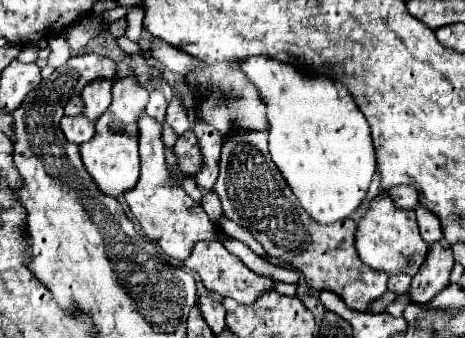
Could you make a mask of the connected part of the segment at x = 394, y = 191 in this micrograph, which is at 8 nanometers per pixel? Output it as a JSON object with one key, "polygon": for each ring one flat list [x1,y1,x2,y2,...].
{"polygon":[[396,186,390,188,390,196,400,204,400,208,414,210,418,206,418,190,414,186]]}

